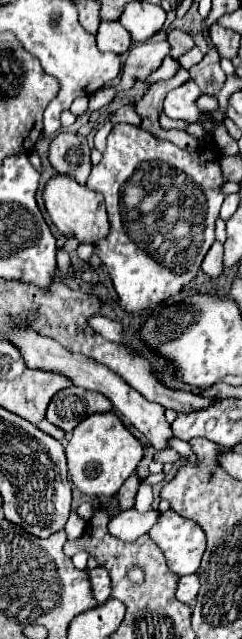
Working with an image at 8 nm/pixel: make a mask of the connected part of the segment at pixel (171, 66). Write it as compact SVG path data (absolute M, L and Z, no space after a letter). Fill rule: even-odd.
M169 55L165 57L161 66L145 79L150 85L160 80L172 78L179 70L179 62L173 60Z

